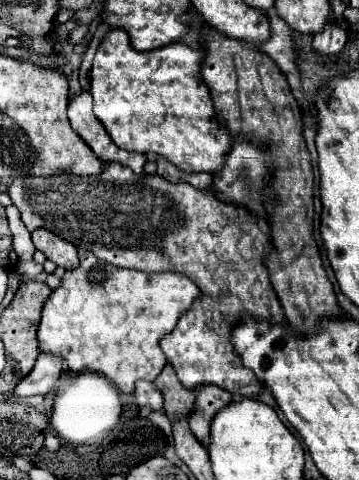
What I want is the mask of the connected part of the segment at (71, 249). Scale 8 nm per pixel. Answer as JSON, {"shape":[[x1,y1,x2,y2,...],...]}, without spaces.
{"shape":[[35,230,33,232,33,244,35,244,37,250,41,250,59,268,75,270,79,266,77,248,71,242,55,236,49,230]]}

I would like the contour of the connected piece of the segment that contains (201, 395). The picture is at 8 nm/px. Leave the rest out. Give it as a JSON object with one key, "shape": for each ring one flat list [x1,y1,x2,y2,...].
{"shape":[[205,384,195,390,195,406,193,406,191,414,187,416,187,422,197,440,207,444,207,432,209,432,209,424,211,424,215,412,219,408,227,406,231,400,233,400,233,396,227,390,213,386,213,384]]}

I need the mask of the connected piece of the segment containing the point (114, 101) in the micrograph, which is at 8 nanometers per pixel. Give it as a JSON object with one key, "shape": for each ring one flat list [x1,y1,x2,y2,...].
{"shape":[[111,30,97,48,91,68,93,112,113,138,113,142,127,152,153,152,167,158,175,168,187,174,207,172,217,174,225,162,225,146,215,142,215,120,211,110,211,96,203,82,199,82,199,64,203,50,193,50,187,44,173,42,151,52,137,52,127,44,123,30]]}

